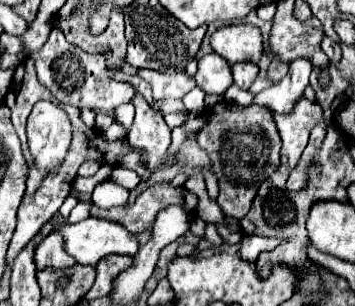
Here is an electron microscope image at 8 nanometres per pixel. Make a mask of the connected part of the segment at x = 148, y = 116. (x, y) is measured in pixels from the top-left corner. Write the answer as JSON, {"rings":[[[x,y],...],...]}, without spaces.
{"rings":[[[135,95],[131,103],[135,107],[131,145],[133,149],[145,151],[145,167],[153,173],[161,171],[167,165],[173,165],[175,161],[167,161],[163,165],[163,157],[171,145],[171,129],[167,127],[163,117],[159,117],[159,111],[153,111],[141,95]]]}

